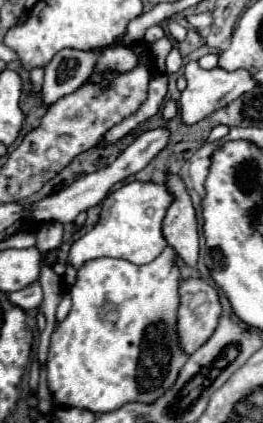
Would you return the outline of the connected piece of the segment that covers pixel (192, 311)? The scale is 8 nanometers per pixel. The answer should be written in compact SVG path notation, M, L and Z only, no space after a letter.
M185 279L185 281L181 281L181 285L179 285L179 299L181 299L179 311L177 311L177 337L179 337L179 347L187 355L191 355L215 331L217 321L219 321L219 315L221 315L221 303L219 303L217 291L207 281L203 281L203 279Z

